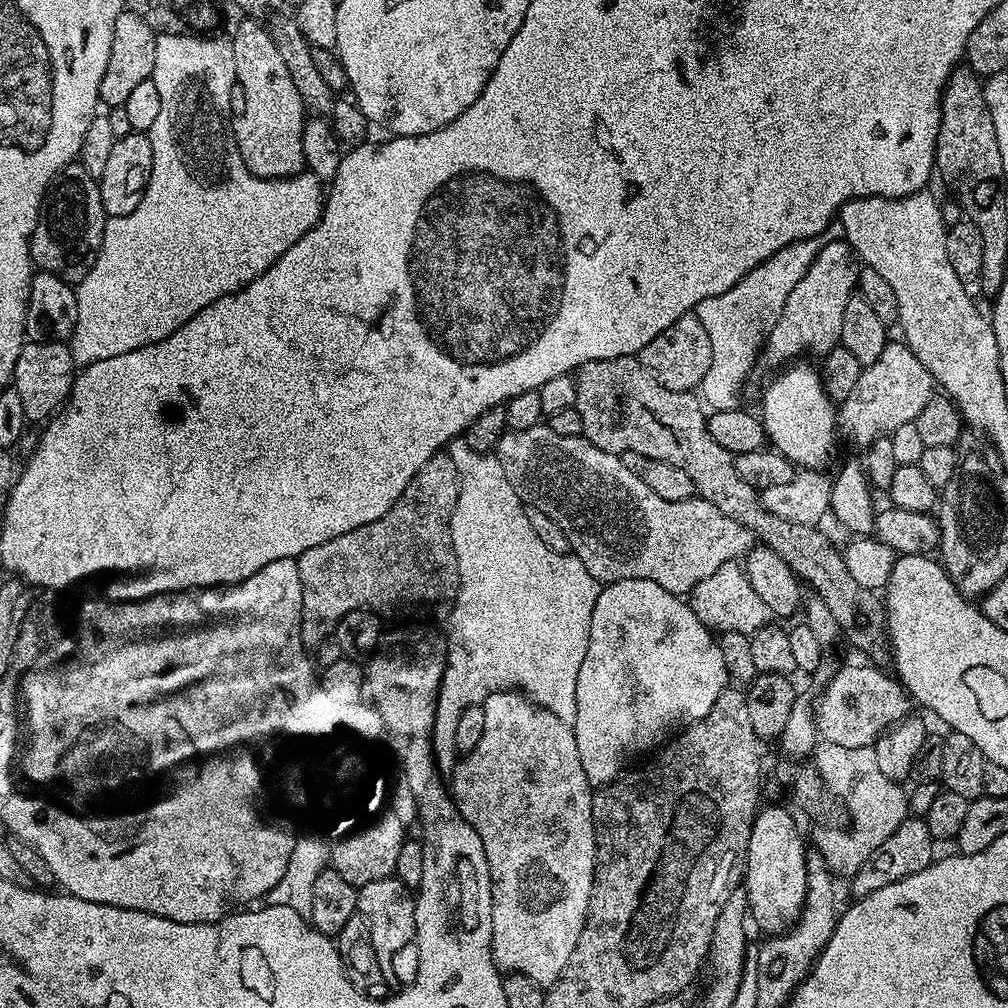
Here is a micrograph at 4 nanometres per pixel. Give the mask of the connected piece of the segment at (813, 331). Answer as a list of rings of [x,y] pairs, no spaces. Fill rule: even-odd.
[[[837,238],[829,244],[828,241],[821,243],[810,270],[806,270],[798,286],[790,290],[790,298],[786,298],[786,306],[782,306],[778,322],[768,331],[762,349],[762,364],[764,360],[766,367],[779,369],[791,365],[797,358],[807,357],[804,356],[807,352],[813,352],[816,358],[820,358],[837,347],[840,344],[846,302],[850,302],[857,291],[857,275],[858,260],[848,241]]]

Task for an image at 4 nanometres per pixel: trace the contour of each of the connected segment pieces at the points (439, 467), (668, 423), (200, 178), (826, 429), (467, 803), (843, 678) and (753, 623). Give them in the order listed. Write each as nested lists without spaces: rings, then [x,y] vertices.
[[[447,454],[434,455],[430,458],[430,462],[426,462],[426,466],[422,466],[422,470],[418,470],[418,474],[414,474],[414,478],[410,478],[410,482],[406,486],[406,490],[398,498],[398,502],[394,502],[394,506],[390,506],[390,510],[386,510],[386,514],[382,514],[382,518],[378,518],[366,526],[358,526],[358,530],[350,530],[350,534],[338,534],[338,538],[330,538],[330,542],[322,542],[322,546],[310,546],[310,550],[306,550],[296,557],[298,574],[302,578],[300,633],[302,634],[305,649],[314,650],[323,640],[329,639],[335,633],[338,622],[342,622],[342,618],[346,618],[346,614],[350,614],[350,610],[355,608],[369,609],[384,618],[397,616],[398,619],[404,620],[400,622],[447,621],[448,615],[454,610],[458,590],[460,589],[460,567],[458,566],[458,558],[454,554],[454,542],[450,538],[450,526],[448,525],[454,506],[458,502],[460,477],[460,468],[454,464],[451,456]]]
[[[619,356],[609,360],[595,360],[586,362],[574,373],[576,381],[576,406],[578,414],[582,414],[582,430],[584,439],[589,440],[598,450],[606,450],[610,454],[620,457],[623,452],[634,454],[646,454],[646,458],[658,458],[662,462],[670,462],[670,466],[678,466],[678,470],[686,470],[690,474],[690,482],[694,482],[696,496],[701,500],[710,502],[710,506],[718,506],[726,518],[734,518],[734,522],[742,522],[746,530],[752,532],[753,537],[759,543],[764,544],[778,558],[784,562],[813,589],[815,595],[826,602],[830,614],[834,614],[834,622],[838,622],[841,633],[860,652],[869,656],[871,663],[876,666],[884,666],[890,660],[890,645],[886,631],[886,604],[880,600],[875,591],[870,588],[858,586],[854,582],[850,570],[846,570],[846,562],[841,549],[832,545],[832,540],[823,532],[823,527],[811,524],[810,526],[798,526],[798,522],[786,522],[786,518],[778,518],[770,514],[760,501],[760,492],[750,486],[738,475],[736,469],[736,457],[732,453],[722,450],[714,438],[710,438],[708,429],[708,416],[701,397],[695,391],[679,392],[670,390],[642,366],[642,362],[636,356]]]
[[[160,34],[156,37],[156,49],[154,50],[154,70],[152,81],[158,86],[158,94],[162,98],[162,107],[158,113],[158,119],[154,126],[150,126],[147,135],[150,138],[150,150],[154,150],[154,162],[150,170],[150,182],[148,191],[142,194],[142,202],[130,210],[130,214],[121,216],[110,216],[105,219],[104,233],[102,234],[102,246],[96,255],[94,266],[75,285],[76,297],[78,298],[78,322],[72,332],[70,347],[72,359],[77,365],[93,364],[102,358],[114,358],[116,354],[130,354],[130,350],[138,350],[142,346],[150,346],[178,330],[194,314],[198,314],[210,302],[218,298],[230,295],[250,282],[258,278],[266,270],[312,229],[320,221],[320,213],[324,210],[323,201],[317,200],[316,191],[322,188],[322,181],[313,172],[297,172],[295,176],[285,176],[278,180],[267,180],[248,169],[242,162],[240,147],[236,145],[236,137],[232,135],[232,118],[234,115],[234,89],[236,83],[236,58],[232,55],[232,46],[227,39],[208,40],[204,34],[185,34],[175,36],[174,34]]]
[[[808,362],[785,367],[780,377],[764,392],[764,431],[771,447],[804,470],[820,470],[825,466],[832,447],[838,441],[838,412],[826,394],[820,373]]]
[[[501,690],[484,699],[486,714],[486,730],[482,730],[482,738],[474,750],[463,753],[459,757],[456,769],[450,776],[450,791],[454,806],[460,816],[474,826],[478,838],[482,838],[482,846],[490,867],[494,869],[494,887],[492,889],[492,958],[495,967],[508,974],[529,976],[535,984],[551,986],[564,973],[566,962],[570,962],[570,954],[574,954],[574,946],[578,946],[578,938],[582,938],[584,923],[588,917],[588,907],[592,897],[592,883],[596,877],[596,824],[592,820],[593,785],[588,783],[586,770],[582,770],[582,758],[578,754],[576,729],[571,724],[562,722],[558,714],[550,714],[550,710],[540,708],[529,700],[520,690]]]
[[[852,664],[849,668],[836,668],[833,671],[831,680],[823,685],[820,701],[817,699],[814,704],[814,719],[816,721],[816,731],[819,739],[826,744],[834,746],[846,746],[847,748],[870,748],[875,745],[876,740],[883,732],[887,732],[893,724],[903,720],[909,715],[910,697],[904,691],[903,684],[899,680],[888,676],[876,666],[867,666],[868,668],[859,668]]]
[[[735,560],[718,566],[714,574],[702,578],[702,582],[698,582],[698,586],[691,590],[690,603],[694,614],[698,614],[701,622],[716,634],[738,631],[739,634],[751,637],[753,632],[770,623],[766,602],[762,602],[762,597],[756,593],[754,586],[750,586],[750,578],[744,573],[743,563]]]

